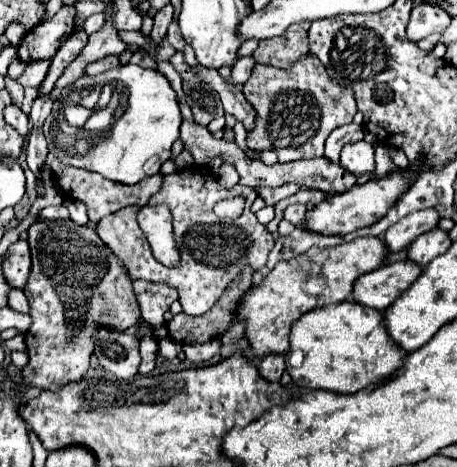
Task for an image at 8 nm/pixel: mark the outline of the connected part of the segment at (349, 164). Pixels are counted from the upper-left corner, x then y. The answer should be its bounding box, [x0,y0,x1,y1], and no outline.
[339,140,375,176]

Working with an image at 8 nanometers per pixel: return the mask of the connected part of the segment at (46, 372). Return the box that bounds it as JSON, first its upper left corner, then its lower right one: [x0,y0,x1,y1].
[21,220,139,390]

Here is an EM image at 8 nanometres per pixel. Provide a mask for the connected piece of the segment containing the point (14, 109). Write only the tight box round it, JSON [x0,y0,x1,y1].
[5,104,29,138]

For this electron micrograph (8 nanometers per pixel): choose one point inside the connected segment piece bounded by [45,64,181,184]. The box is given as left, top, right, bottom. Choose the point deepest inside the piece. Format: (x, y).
(139, 142)

